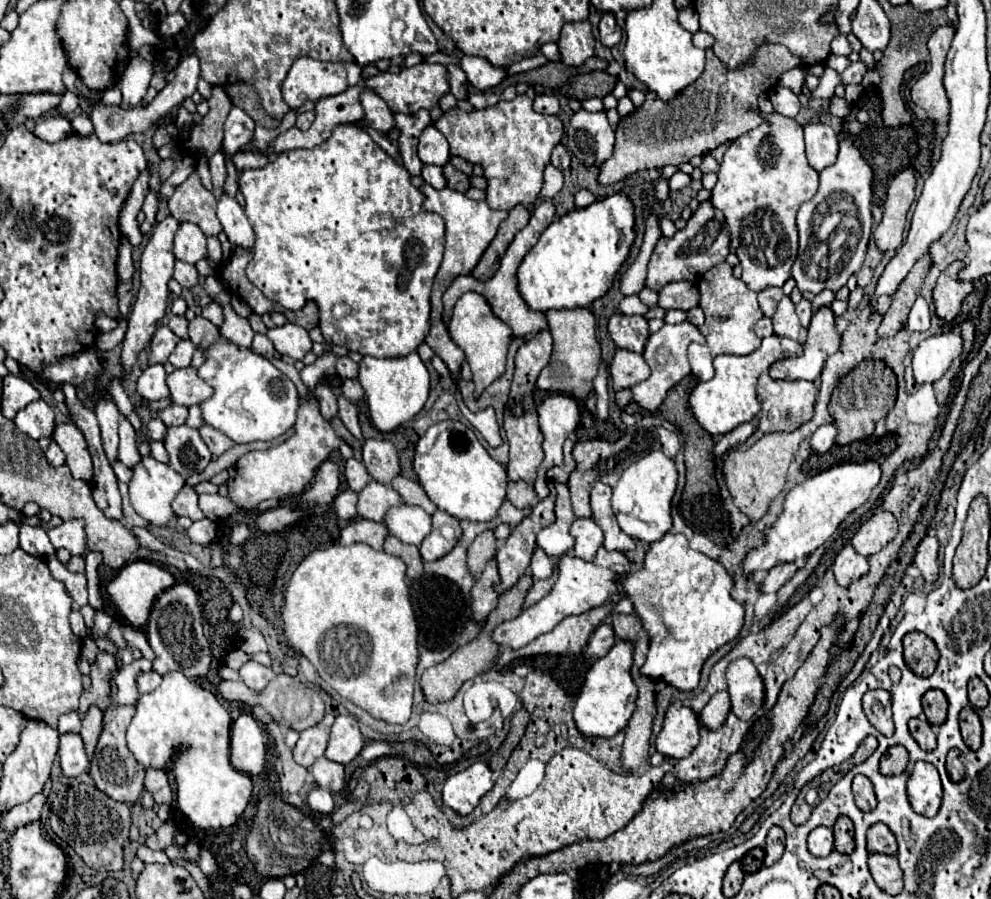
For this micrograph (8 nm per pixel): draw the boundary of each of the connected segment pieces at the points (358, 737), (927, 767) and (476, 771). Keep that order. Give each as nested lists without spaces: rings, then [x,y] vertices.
[[[352,715],[336,717],[332,731],[330,731],[330,743],[324,755],[330,761],[346,765],[360,753],[362,747],[364,747],[364,737],[360,733],[356,717]]]
[[[916,763],[908,779],[908,799],[916,813],[934,817],[942,803],[942,783],[938,771],[930,763]]]
[[[476,761],[468,769],[446,779],[442,789],[442,799],[456,813],[468,815],[492,787],[494,783],[490,767],[482,761]]]

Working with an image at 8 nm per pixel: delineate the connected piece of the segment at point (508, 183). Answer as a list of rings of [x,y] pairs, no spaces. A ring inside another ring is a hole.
[[[524,93],[512,101],[498,101],[488,109],[462,111],[454,107],[434,121],[434,127],[450,143],[450,155],[460,155],[484,169],[488,181],[486,203],[492,209],[512,209],[518,203],[526,207],[534,205],[542,189],[542,173],[546,163],[550,163],[550,153],[562,141],[564,125],[560,117],[536,113],[532,105],[534,101]],[[520,117],[526,117],[526,123],[520,123]]]

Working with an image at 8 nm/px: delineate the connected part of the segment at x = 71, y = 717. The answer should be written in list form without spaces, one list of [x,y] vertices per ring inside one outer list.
[[[70,711],[70,713],[64,713],[60,717],[60,723],[58,723],[58,733],[68,733],[68,731],[74,731],[78,733],[82,727],[82,721],[80,721],[80,715],[78,711]]]

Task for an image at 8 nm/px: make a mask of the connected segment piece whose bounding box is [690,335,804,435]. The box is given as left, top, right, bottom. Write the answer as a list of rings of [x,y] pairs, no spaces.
[[[770,335],[762,339],[762,345],[752,351],[750,355],[736,357],[736,355],[718,355],[714,359],[714,369],[716,375],[710,381],[704,381],[696,385],[696,389],[690,395],[690,405],[696,421],[710,433],[710,435],[724,435],[730,433],[734,427],[750,421],[752,417],[758,415],[760,411],[760,399],[756,395],[756,383],[762,371],[766,371],[772,363],[786,359],[786,357],[798,357],[802,355],[804,347],[802,343],[790,339],[790,337],[780,337],[780,335]]]

